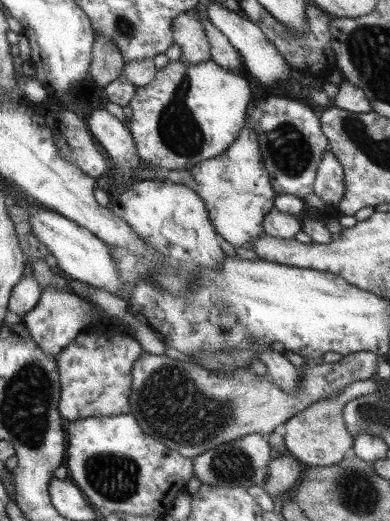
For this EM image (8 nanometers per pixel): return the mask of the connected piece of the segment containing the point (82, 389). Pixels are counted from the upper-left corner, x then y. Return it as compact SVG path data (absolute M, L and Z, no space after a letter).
M110 320L104 321L104 331L90 335L90 329L84 329L72 344L58 354L60 400L57 407L60 416L69 421L130 413L132 367L142 355L142 347L131 335L121 333Z

